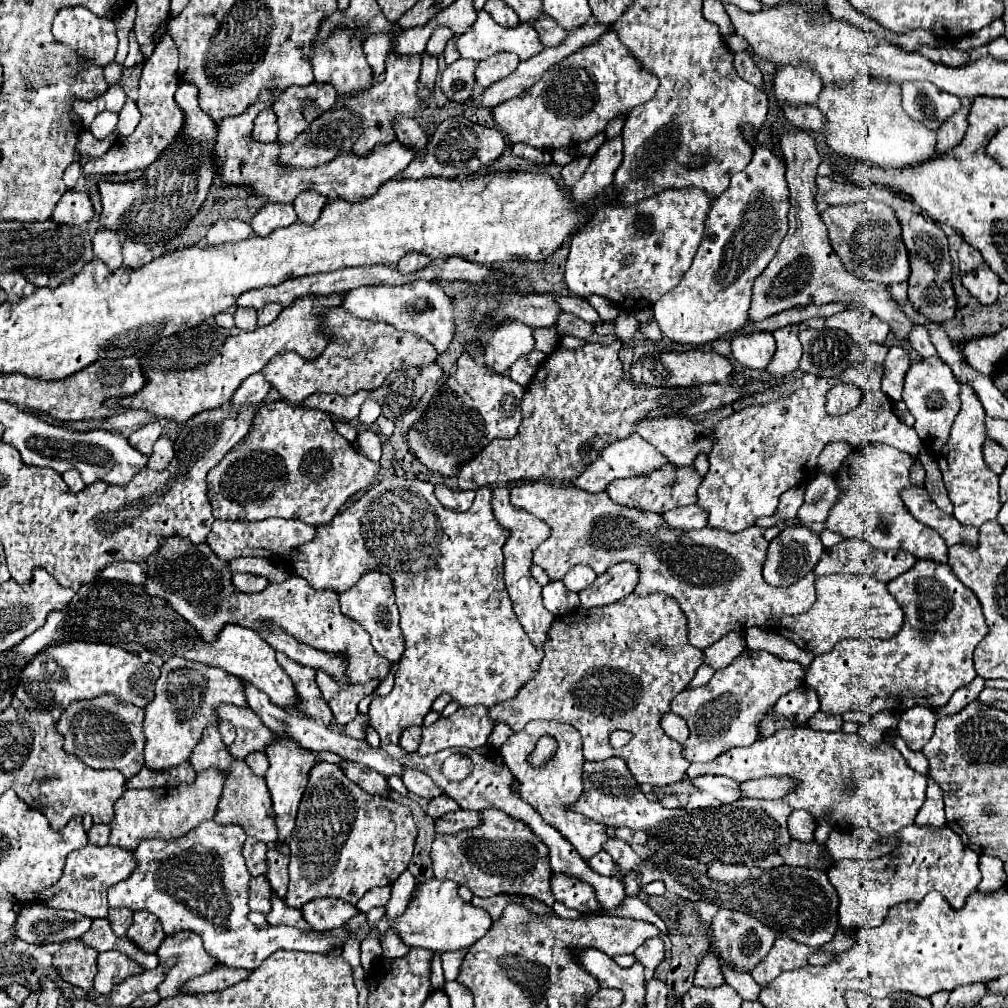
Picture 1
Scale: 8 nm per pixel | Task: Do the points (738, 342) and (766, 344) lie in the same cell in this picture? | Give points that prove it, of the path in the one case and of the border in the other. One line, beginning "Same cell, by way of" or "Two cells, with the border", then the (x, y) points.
Same cell, by way of (753, 343)

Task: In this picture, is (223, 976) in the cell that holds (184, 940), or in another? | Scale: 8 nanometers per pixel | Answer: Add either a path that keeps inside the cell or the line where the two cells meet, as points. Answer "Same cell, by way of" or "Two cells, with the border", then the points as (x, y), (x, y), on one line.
Two cells, with the border (184, 994), (183, 985), (185, 983), (216, 969), (220, 964)

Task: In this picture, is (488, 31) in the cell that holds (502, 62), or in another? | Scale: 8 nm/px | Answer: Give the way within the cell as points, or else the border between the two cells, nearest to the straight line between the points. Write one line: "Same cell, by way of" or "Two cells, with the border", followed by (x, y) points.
Two cells, with the border (479, 61), (488, 59), (489, 57), (492, 57), (493, 55), (502, 52), (514, 53), (515, 55), (517, 55), (517, 57), (519, 57), (520, 61)

